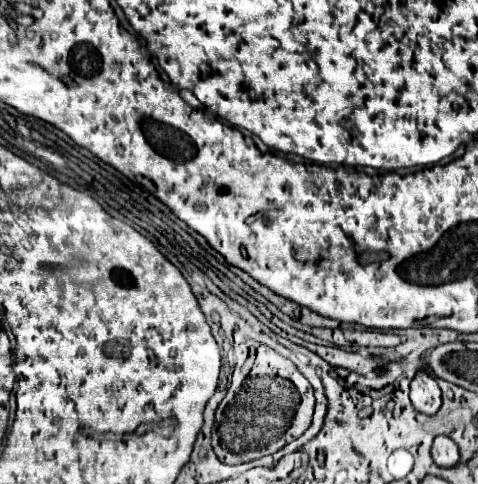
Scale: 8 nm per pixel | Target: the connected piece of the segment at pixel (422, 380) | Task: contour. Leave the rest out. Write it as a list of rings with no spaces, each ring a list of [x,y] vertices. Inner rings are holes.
[[[420,368],[410,384],[410,400],[416,412],[434,414],[440,408],[440,388],[428,370]]]

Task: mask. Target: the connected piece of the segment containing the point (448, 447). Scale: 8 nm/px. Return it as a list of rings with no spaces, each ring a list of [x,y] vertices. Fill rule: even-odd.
[[[438,435],[434,439],[431,455],[440,468],[454,468],[460,464],[460,450],[448,436]]]

